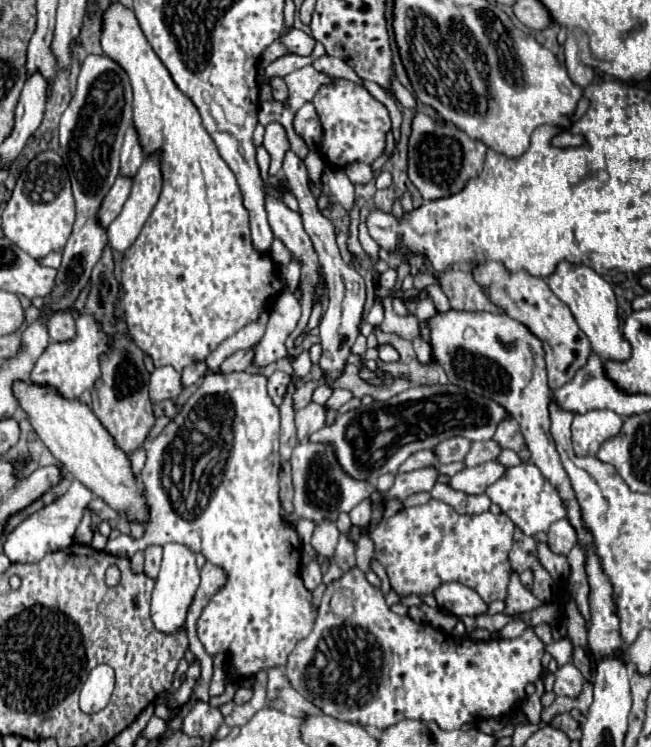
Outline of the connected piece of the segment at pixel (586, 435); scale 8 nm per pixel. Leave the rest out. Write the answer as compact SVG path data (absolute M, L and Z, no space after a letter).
M588 411L574 415L572 441L576 455L596 455L600 445L620 433L624 419L614 411Z

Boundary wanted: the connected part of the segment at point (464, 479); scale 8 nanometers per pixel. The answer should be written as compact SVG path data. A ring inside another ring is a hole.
M488 461L480 467L470 467L464 469L460 473L456 473L450 479L450 487L470 493L470 495L480 495L486 491L488 485L492 485L496 479L500 479L500 475L504 475L506 467L498 461Z

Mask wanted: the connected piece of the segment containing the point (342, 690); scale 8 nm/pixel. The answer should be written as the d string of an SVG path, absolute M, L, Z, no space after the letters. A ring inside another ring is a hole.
M358 567L350 569L336 581L340 581L338 589L350 589L352 593L354 589L368 589L368 599L354 599L354 615L348 619L334 615L330 611L330 599L322 599L312 633L302 639L288 657L288 679L292 687L330 717L356 721L358 725L372 725L380 731L404 719L436 721L440 729L452 731L460 729L464 723L512 715L526 697L524 687L540 677L545 644L532 627L516 639L452 639L430 623L416 623L410 617L396 615L386 605L382 591L372 587Z

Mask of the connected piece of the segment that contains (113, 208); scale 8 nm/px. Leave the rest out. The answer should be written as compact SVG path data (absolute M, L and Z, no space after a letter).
M118 175L116 183L112 185L112 189L106 195L102 209L100 209L100 223L104 227L108 227L116 219L116 215L122 211L126 199L128 199L128 191L132 191L132 179L124 179L124 175Z

